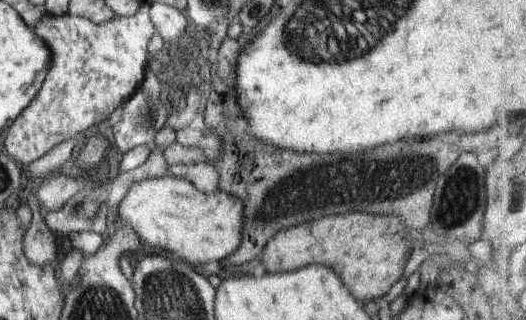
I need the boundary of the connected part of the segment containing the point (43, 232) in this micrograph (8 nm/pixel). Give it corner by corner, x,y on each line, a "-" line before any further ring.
33,207
33,219
27,228
23,247
25,255
33,265
52,265
58,268
57,237
43,219
43,210

